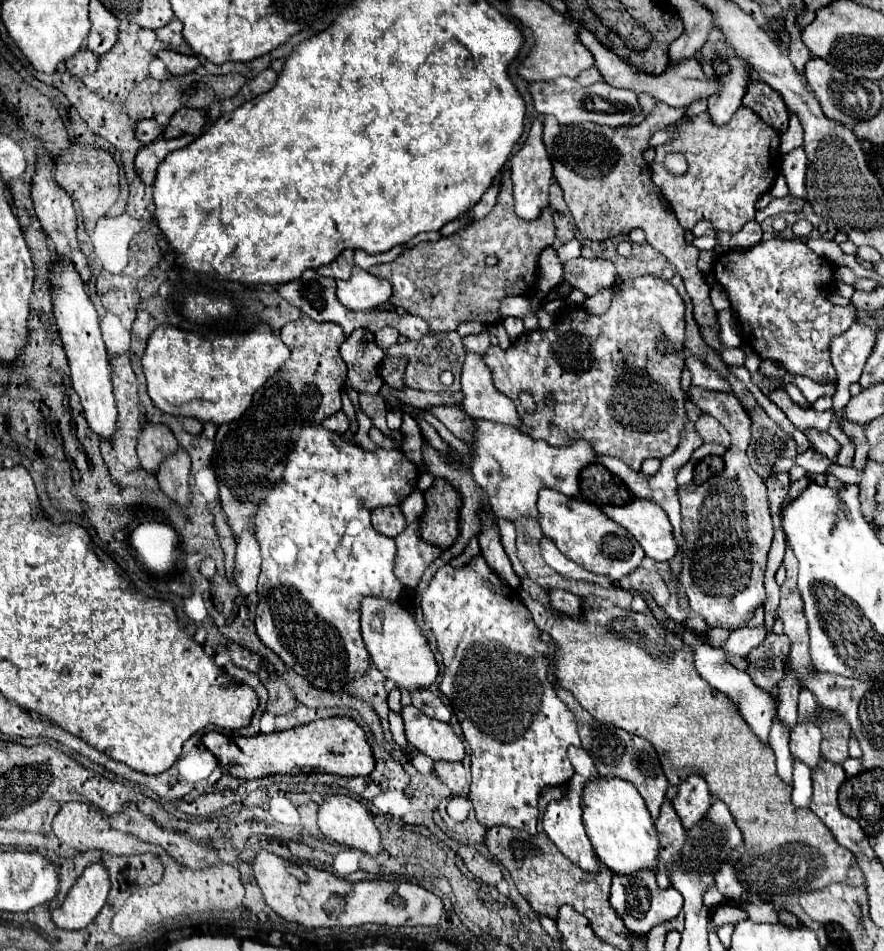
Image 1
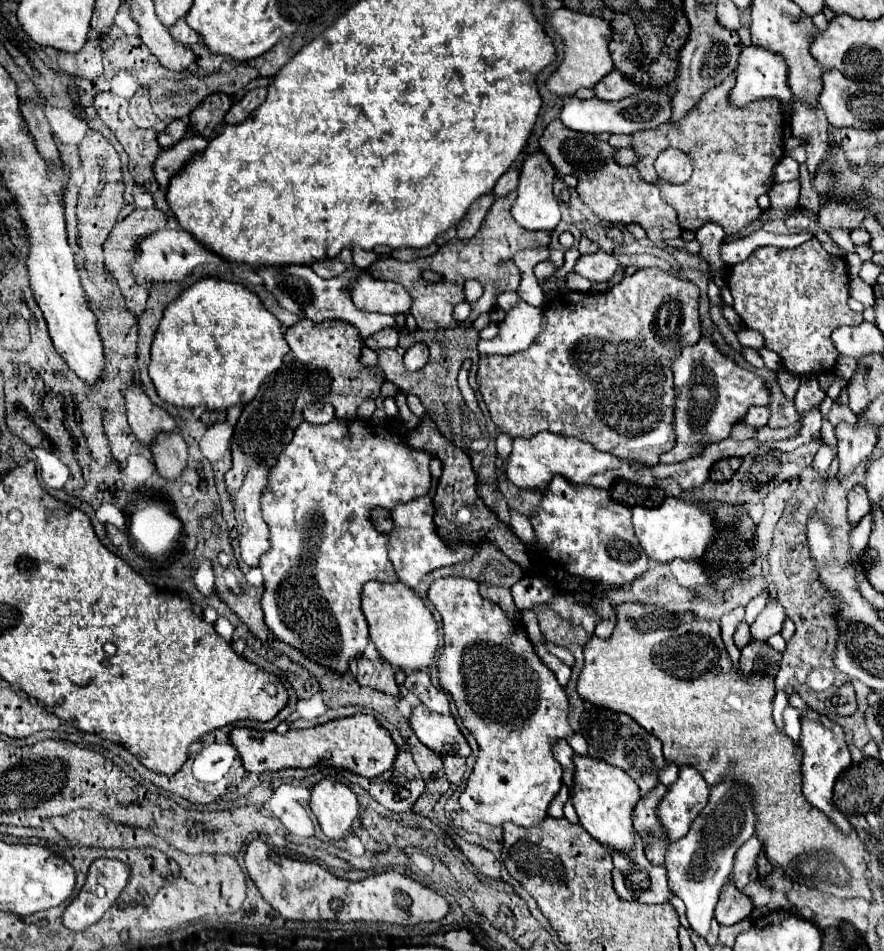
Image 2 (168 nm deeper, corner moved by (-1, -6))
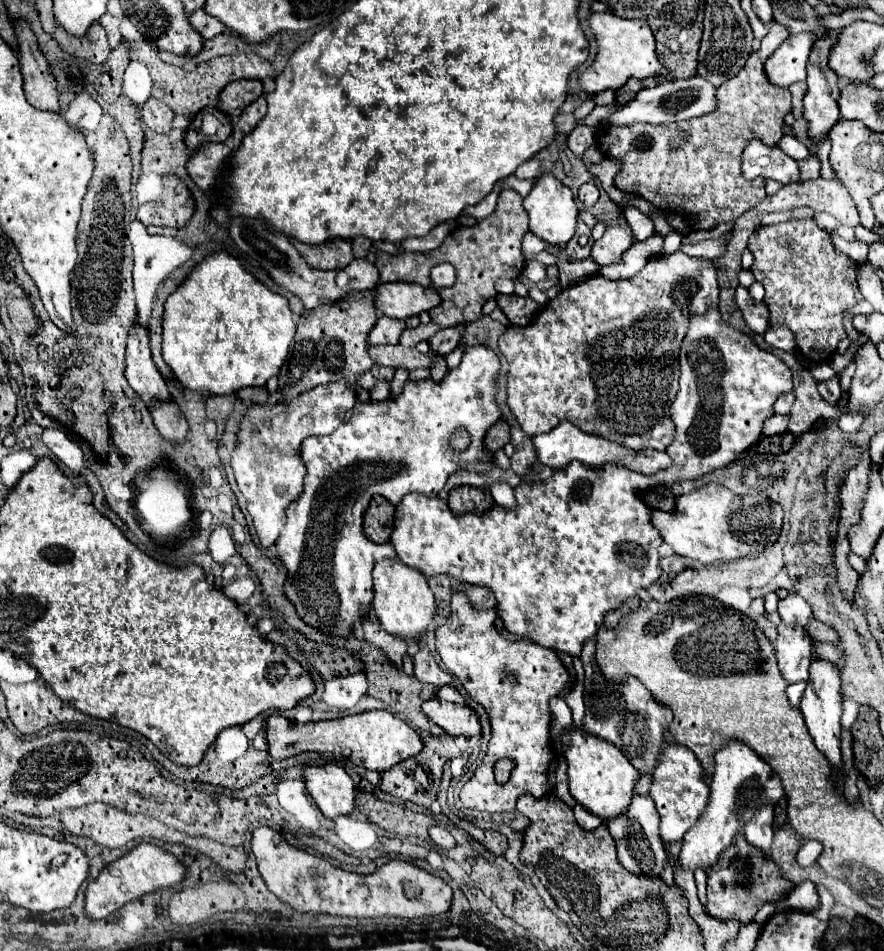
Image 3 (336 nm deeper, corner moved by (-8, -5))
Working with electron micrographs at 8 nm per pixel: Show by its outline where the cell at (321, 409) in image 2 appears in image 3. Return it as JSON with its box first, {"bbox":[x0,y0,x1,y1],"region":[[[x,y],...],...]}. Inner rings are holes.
{"bbox":[232,382,356,548],"region":[[[330,382],[300,394],[288,406],[250,406],[242,428],[240,442],[232,452],[232,468],[240,492],[248,500],[248,514],[252,516],[262,548],[270,548],[282,526],[290,500],[300,496],[306,468],[300,460],[300,442],[308,436],[328,434],[342,422],[348,422],[356,404],[354,386]]]}

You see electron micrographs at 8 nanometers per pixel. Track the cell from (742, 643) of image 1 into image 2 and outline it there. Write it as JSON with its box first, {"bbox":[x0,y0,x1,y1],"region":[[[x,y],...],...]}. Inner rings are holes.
{"bbox":[751,601,787,641],"region":[[[769,601],[765,605],[765,609],[759,613],[757,621],[751,625],[751,633],[753,633],[755,641],[765,641],[767,637],[779,633],[785,619],[787,619],[785,607],[779,601]]]}

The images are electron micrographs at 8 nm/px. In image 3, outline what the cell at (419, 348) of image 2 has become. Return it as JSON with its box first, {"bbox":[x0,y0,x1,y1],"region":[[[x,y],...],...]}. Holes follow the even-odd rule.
{"bbox":[428,326,460,356],"region":[[[452,326],[452,328],[444,328],[438,334],[434,334],[428,344],[430,344],[430,352],[438,354],[438,356],[446,356],[448,352],[452,352],[456,348],[460,340],[460,326]]]}

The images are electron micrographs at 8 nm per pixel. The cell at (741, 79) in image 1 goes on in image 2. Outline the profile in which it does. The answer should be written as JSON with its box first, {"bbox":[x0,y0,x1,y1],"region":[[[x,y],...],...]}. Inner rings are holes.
{"bbox":[731,45,791,107],"region":[[[751,45],[743,48],[737,64],[737,85],[731,89],[731,103],[737,107],[745,107],[747,103],[763,97],[775,97],[783,101],[791,101],[791,91],[787,85],[788,66],[779,55],[763,48]]]}

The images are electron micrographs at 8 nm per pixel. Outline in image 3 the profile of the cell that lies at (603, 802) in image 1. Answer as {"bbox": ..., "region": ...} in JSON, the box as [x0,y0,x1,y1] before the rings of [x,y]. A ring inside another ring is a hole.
{"bbox":[562,728,640,822],"region":[[[576,728],[562,734],[562,748],[568,762],[570,792],[574,800],[604,822],[626,814],[634,796],[634,784],[640,776],[638,770],[628,762],[628,758],[622,756],[616,746],[600,738],[592,738]]]}

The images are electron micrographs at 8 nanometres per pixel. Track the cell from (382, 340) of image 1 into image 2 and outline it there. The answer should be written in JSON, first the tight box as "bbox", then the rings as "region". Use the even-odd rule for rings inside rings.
{"bbox":[365,329,399,351],"region":[[[381,329],[381,331],[373,333],[373,337],[367,337],[367,339],[365,339],[365,345],[367,345],[369,349],[377,351],[377,349],[397,347],[397,341],[399,341],[397,329]]]}

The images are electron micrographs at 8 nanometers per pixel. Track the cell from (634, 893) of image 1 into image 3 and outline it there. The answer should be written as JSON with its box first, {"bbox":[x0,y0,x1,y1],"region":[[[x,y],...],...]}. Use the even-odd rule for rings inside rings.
{"bbox":[608,796,668,876],"region":[[[634,796],[628,812],[620,820],[610,820],[608,830],[618,848],[620,864],[634,876],[660,876],[668,864],[664,842],[660,840],[660,816],[652,798]]]}

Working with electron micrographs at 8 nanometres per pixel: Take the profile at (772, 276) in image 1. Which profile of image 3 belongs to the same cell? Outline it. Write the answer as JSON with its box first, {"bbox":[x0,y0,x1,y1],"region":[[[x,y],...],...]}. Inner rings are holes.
{"bbox":[748,220,858,364],"region":[[[792,220],[792,222],[782,222],[782,224],[772,224],[772,226],[760,226],[752,238],[752,244],[748,246],[750,252],[754,254],[754,264],[752,264],[752,274],[756,282],[760,282],[766,290],[764,304],[768,306],[770,324],[776,326],[786,326],[794,332],[796,346],[802,356],[810,364],[828,364],[832,354],[836,354],[836,348],[840,340],[846,338],[844,330],[844,316],[848,308],[856,306],[854,292],[858,288],[856,284],[856,272],[858,264],[848,258],[846,254],[840,254],[832,248],[830,236],[826,230],[818,228],[814,220]]]}

